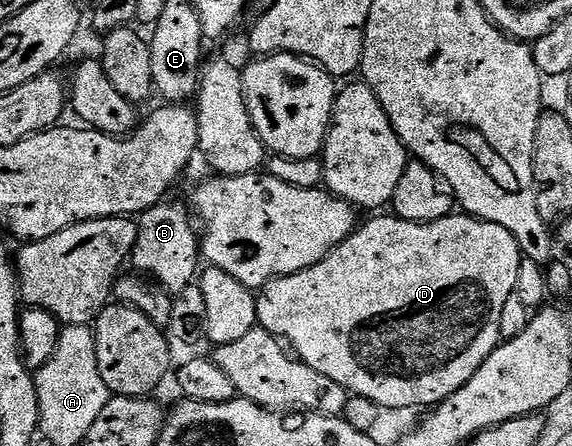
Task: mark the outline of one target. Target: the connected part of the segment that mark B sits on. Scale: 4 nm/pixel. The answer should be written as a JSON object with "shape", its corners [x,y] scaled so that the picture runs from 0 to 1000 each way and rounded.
{"shape":[[[281,453],[241,484],[238,545],[229,570],[229,590],[241,601],[238,603],[241,610],[266,621],[290,655],[306,661],[343,628],[351,594],[351,574],[350,529],[343,507],[334,504],[329,466],[299,453]]]}

